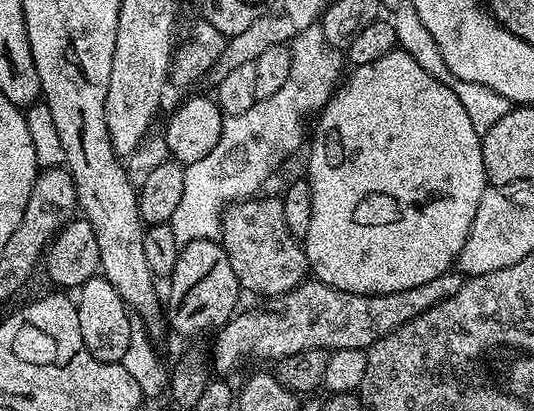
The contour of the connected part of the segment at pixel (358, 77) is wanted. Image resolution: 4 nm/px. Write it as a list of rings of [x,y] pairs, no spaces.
[[[396,48],[390,50],[385,56],[381,56],[381,60],[373,60],[364,66],[354,67],[346,75],[342,85],[331,95],[327,105],[322,107],[318,118],[315,139],[311,142],[311,159],[308,160],[307,171],[305,171],[305,177],[313,188],[313,224],[309,224],[309,232],[305,239],[310,273],[318,281],[343,290],[345,293],[365,295],[405,292],[409,288],[429,284],[429,280],[437,280],[437,276],[448,273],[456,265],[469,228],[477,216],[481,196],[489,186],[487,173],[483,167],[481,136],[473,128],[473,120],[469,120],[469,112],[461,108],[461,100],[457,100],[451,87],[441,79],[433,77],[406,50]]]

